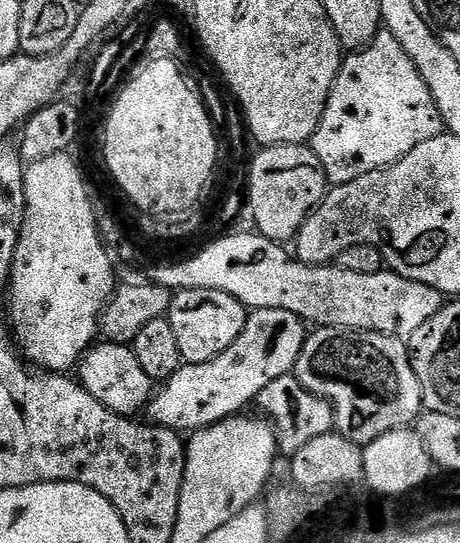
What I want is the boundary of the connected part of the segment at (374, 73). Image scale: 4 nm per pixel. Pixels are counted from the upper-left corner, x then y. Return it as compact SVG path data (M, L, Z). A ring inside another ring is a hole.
M380 29L366 47L348 55L351 56L342 60L333 81L331 96L325 105L325 113L317 125L315 136L309 140L310 154L316 163L323 166L327 182L331 185L348 183L357 177L365 177L365 173L380 171L382 167L396 163L402 155L417 149L421 141L429 141L434 135L440 134L443 127L443 119L429 93L429 85L425 85L409 53L401 49L401 41L397 41L393 33Z

